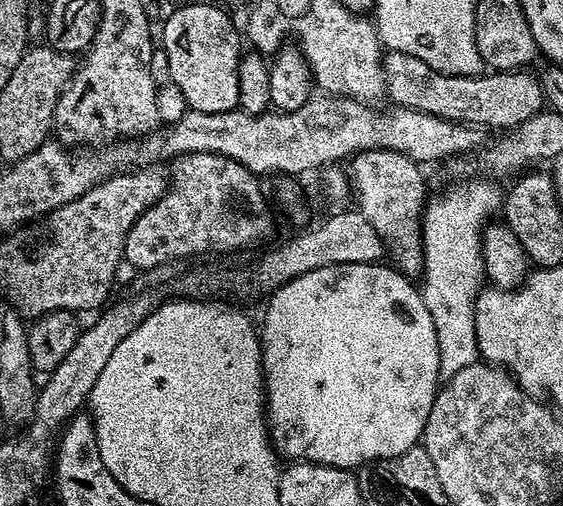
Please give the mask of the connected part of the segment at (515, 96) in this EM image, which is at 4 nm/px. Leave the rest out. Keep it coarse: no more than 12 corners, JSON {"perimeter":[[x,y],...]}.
{"perimeter":[[400,51],[383,59],[396,106],[514,129],[544,110],[527,71],[445,75]]}

